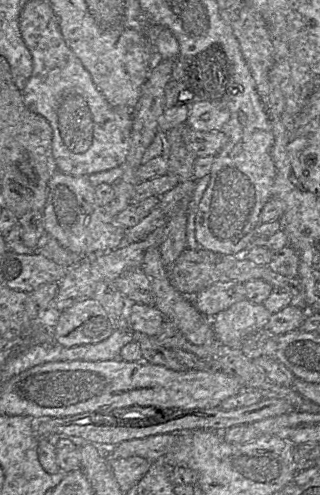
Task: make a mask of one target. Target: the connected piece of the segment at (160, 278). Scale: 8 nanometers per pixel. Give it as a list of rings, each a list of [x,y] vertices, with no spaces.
[[[159,247],[150,248],[145,253],[142,270],[148,277],[155,296],[155,307],[164,315],[171,319],[184,334],[186,339],[194,345],[211,344],[215,339],[212,327],[213,317],[206,317],[200,313],[193,303],[192,297],[182,295],[171,285],[168,272],[163,264]]]

